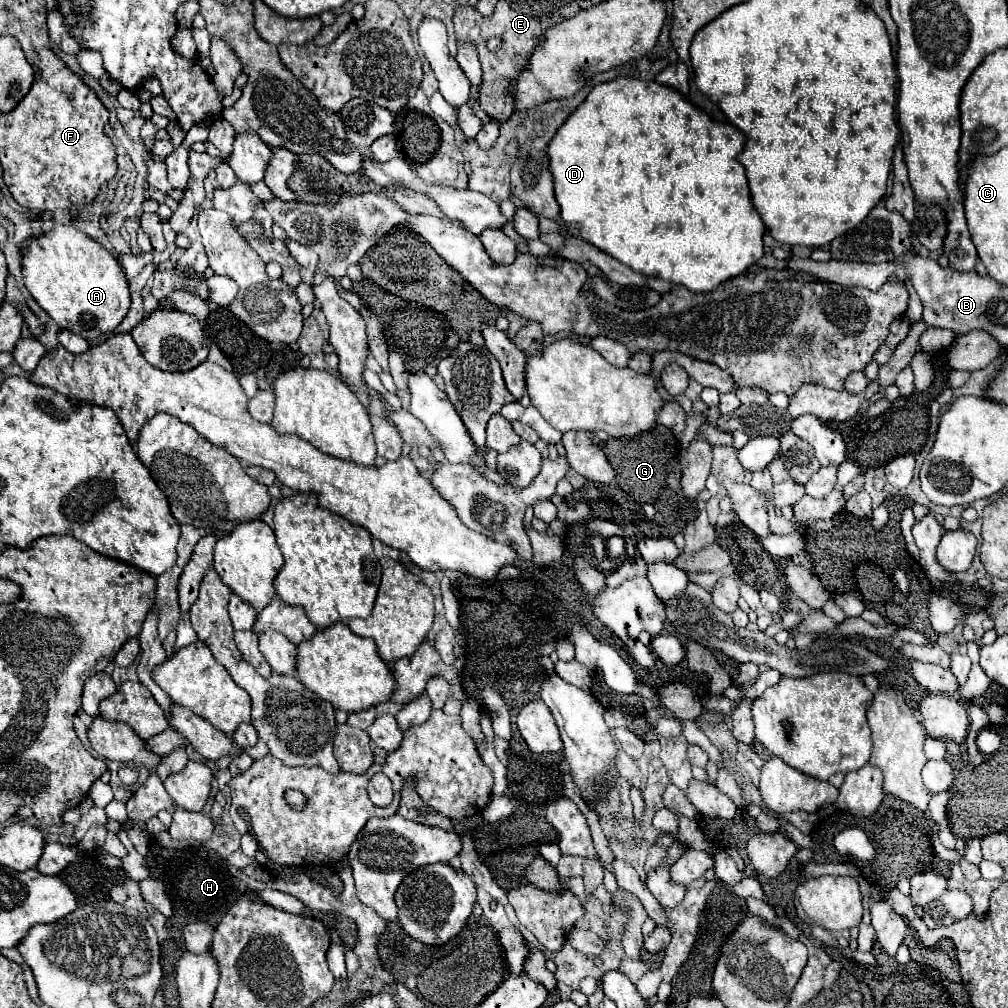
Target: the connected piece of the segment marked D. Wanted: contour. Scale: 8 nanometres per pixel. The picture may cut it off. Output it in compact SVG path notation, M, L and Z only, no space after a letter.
M616 78L604 84L598 84L592 88L586 100L576 108L576 112L570 114L570 118L558 128L556 136L552 138L548 146L556 200L560 204L560 216L570 226L578 226L580 236L584 236L584 240L588 240L590 244L596 244L596 248L600 248L602 252L608 252L610 256L630 266L632 270L644 276L654 276L654 278L662 278L674 284L682 284L692 292L710 292L712 288L720 286L724 280L744 274L764 254L762 236L766 232L766 226L752 204L746 170L736 158L744 150L744 144L746 144L746 136L736 126L714 122L706 112L702 112L700 108L684 100L684 96L676 92L674 88L670 90L668 86L662 86L654 80L646 82L646 80L636 80L636 78Z

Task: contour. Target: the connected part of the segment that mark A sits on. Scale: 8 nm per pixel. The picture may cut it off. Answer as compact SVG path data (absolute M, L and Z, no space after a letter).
M56 224L24 246L22 276L28 292L50 314L50 318L86 340L112 332L130 308L130 292L118 260L86 232Z

